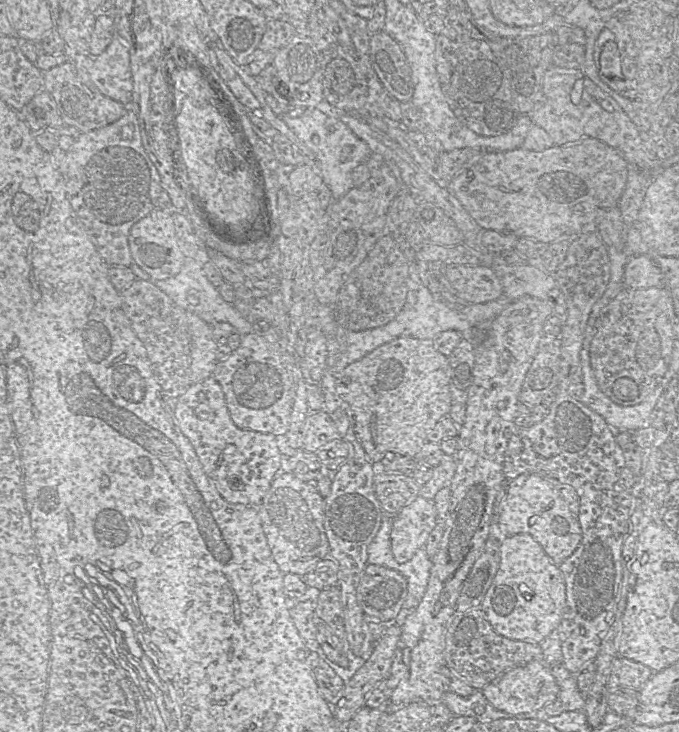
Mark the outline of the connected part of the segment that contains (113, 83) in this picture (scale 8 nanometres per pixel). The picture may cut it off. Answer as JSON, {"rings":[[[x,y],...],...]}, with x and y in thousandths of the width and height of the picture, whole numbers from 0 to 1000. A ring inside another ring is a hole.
{"rings":[[[168,51],[158,66],[143,77],[115,75],[108,68],[99,68],[97,64],[97,68],[88,74],[59,71],[52,87],[65,98],[96,85],[108,85],[112,90],[124,94],[131,101],[134,111],[152,130],[184,145],[191,145],[196,127],[191,74],[187,61],[175,51]]]}

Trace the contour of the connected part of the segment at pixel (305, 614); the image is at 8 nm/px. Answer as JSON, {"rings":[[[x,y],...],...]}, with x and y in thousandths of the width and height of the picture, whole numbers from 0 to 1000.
{"rings":[[[467,820],[440,821],[439,827],[429,833],[427,842],[452,883],[461,889],[471,891],[468,851],[474,847],[468,842]]]}

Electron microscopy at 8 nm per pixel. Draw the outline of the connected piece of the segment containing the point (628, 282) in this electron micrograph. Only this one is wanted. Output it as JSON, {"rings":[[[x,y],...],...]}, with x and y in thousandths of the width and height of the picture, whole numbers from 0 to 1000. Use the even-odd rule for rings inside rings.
{"rings":[[[953,350],[929,352],[919,369],[919,395],[953,395],[976,391],[976,374],[972,366]]]}

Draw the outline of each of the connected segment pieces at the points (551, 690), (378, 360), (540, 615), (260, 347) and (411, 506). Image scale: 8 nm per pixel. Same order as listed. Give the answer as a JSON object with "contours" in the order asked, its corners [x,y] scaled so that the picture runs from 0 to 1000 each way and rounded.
{"contours":[[[[782,903],[775,908],[744,917],[708,944],[730,969],[751,975],[766,975],[795,970],[819,956],[823,937],[807,913],[795,903]]],[[[592,460],[558,473],[538,488],[514,497],[498,511],[496,536],[517,557],[521,589],[542,628],[548,634],[557,634],[573,616],[613,624],[642,578],[661,570],[667,552],[664,525],[661,488],[639,474],[638,464]]],[[[781,731],[744,734],[736,742],[733,779],[707,831],[738,869],[797,878],[822,857],[832,836],[834,802],[828,781]]],[[[401,445],[392,454],[358,458],[353,473],[334,490],[320,495],[314,514],[327,529],[337,566],[351,585],[421,596],[427,583],[436,527],[445,514],[442,488],[426,470],[423,459],[412,462]]],[[[620,678],[596,690],[585,704],[577,706],[577,721],[574,725],[576,754],[586,769],[602,766],[611,755],[626,749],[629,736],[645,713],[644,701],[638,683],[632,684]]]]}

